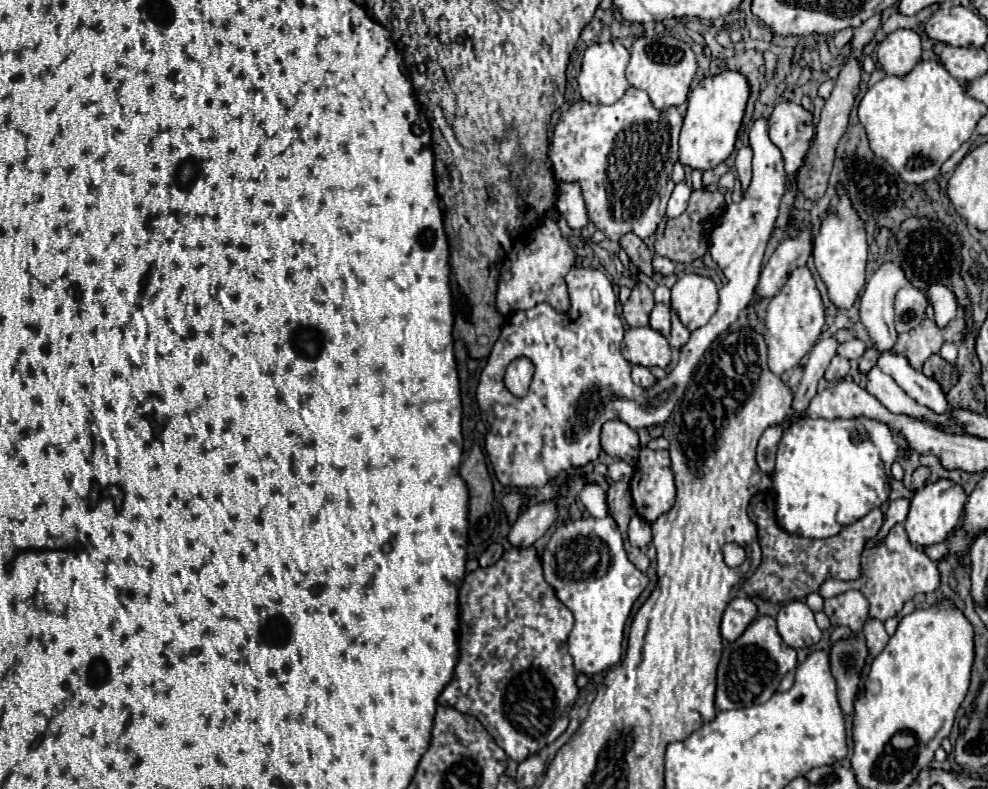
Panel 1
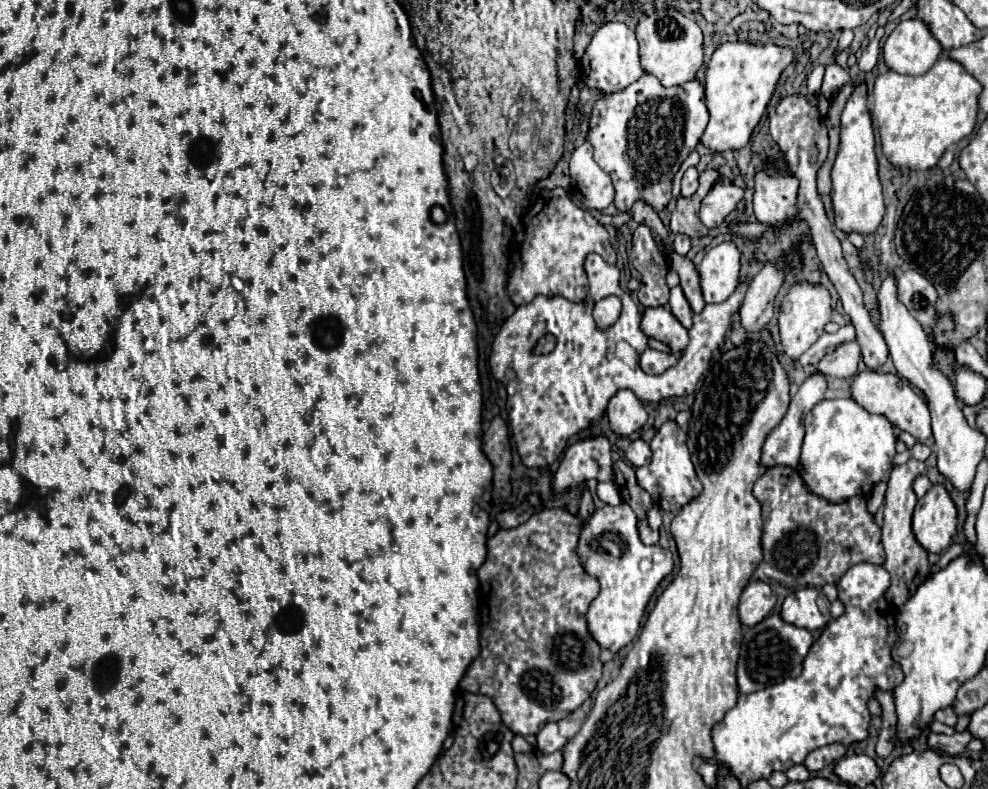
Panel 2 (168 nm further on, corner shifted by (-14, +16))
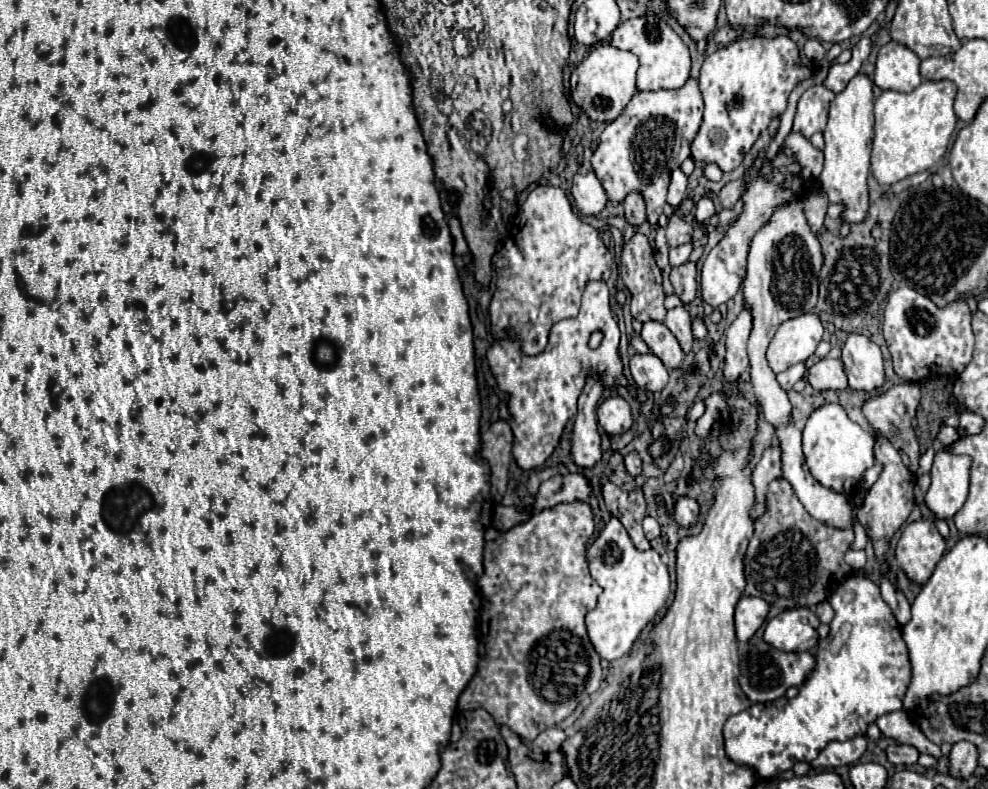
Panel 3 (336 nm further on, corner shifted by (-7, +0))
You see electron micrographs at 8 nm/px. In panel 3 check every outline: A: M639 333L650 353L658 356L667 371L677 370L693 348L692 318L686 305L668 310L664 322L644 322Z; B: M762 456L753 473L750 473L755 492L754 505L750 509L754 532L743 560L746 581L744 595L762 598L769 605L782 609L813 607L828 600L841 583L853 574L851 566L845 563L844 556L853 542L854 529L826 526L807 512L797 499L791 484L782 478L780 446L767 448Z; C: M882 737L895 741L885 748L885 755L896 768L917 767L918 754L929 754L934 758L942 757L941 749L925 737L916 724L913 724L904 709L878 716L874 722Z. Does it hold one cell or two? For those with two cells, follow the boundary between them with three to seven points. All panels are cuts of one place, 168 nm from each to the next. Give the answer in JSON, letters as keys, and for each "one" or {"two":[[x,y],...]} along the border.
{"A":{"two":[[664,322],[664,325],[674,335],[685,354]]},"B":{"two":[[781,477],[777,477],[767,486],[765,511],[754,521]]},"C":{"two":[[895,742],[910,744],[920,752]]}}

